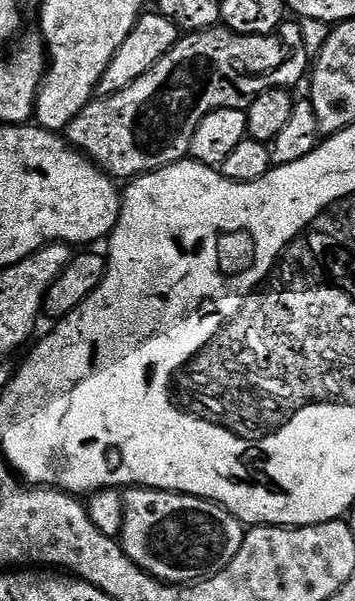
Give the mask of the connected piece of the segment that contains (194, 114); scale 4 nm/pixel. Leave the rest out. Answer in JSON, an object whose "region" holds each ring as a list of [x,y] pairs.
{"region":[[[284,23],[276,33],[268,35],[240,35],[225,27],[215,27],[179,36],[172,51],[168,51],[152,71],[144,71],[136,83],[128,83],[124,91],[89,101],[84,111],[68,123],[64,131],[67,142],[115,179],[133,179],[153,169],[175,165],[189,154],[192,135],[196,135],[196,127],[200,127],[204,115],[214,109],[247,110],[264,91],[290,89],[301,81],[303,84],[312,57],[304,43],[301,24],[290,24]]]}

